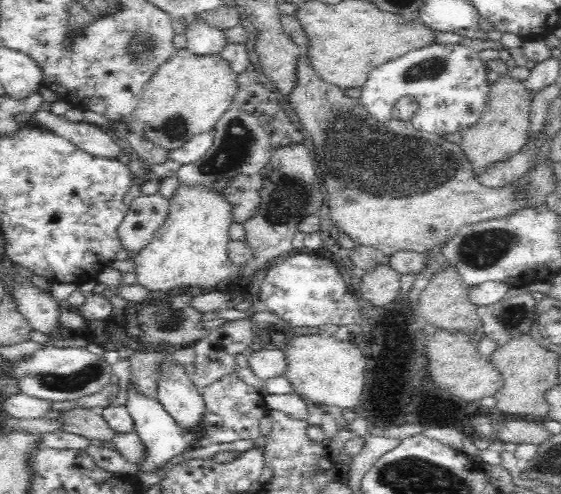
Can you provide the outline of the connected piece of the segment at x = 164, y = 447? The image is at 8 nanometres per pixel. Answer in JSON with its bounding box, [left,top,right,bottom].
[125,392,190,475]

